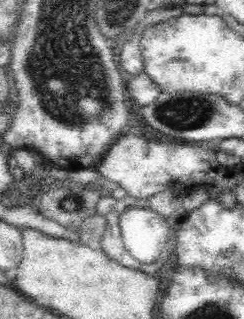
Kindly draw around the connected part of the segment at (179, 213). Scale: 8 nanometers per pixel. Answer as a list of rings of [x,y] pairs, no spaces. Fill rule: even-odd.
[[[92,167],[68,169],[68,181],[70,181],[70,183],[100,183],[100,187],[104,189],[104,193],[110,193],[110,195],[114,195],[114,197],[118,199],[118,205],[116,205],[110,213],[106,213],[108,227],[106,227],[106,231],[104,231],[104,235],[102,235],[102,251],[104,251],[112,261],[116,261],[116,263],[120,263],[120,265],[126,265],[126,267],[132,267],[132,269],[146,271],[148,275],[154,275],[154,273],[156,273],[164,263],[168,263],[168,259],[172,257],[170,253],[172,253],[172,249],[174,249],[174,243],[178,241],[178,239],[176,239],[176,231],[178,231],[178,227],[182,225],[182,221],[186,219],[186,213],[182,211],[182,197],[184,197],[184,191],[168,189],[168,191],[158,193],[158,195],[154,195],[154,197],[146,199],[146,201],[138,201],[138,199],[132,199],[132,197],[130,197],[130,193],[128,193],[122,185],[118,185],[118,183],[112,183],[112,181],[104,179],[104,177],[102,177],[102,175],[98,175],[98,171],[94,171]],[[132,207],[138,207],[138,209],[150,209],[150,211],[154,211],[156,215],[160,215],[160,217],[168,223],[168,229],[170,229],[168,241],[166,241],[166,245],[164,245],[162,255],[160,255],[154,263],[140,263],[138,259],[134,259],[134,257],[126,251],[126,243],[124,243],[124,239],[122,239],[122,229],[120,229],[120,217],[122,217],[122,213],[124,213],[126,209],[132,209]]]

